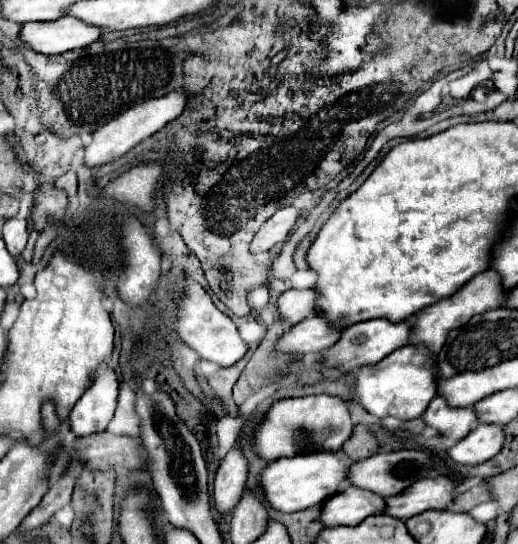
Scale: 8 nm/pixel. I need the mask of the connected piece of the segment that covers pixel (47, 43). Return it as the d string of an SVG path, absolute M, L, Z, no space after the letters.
M60 17L48 23L24 23L20 39L36 53L56 55L80 47L88 47L100 37L102 29L76 21L74 17Z

